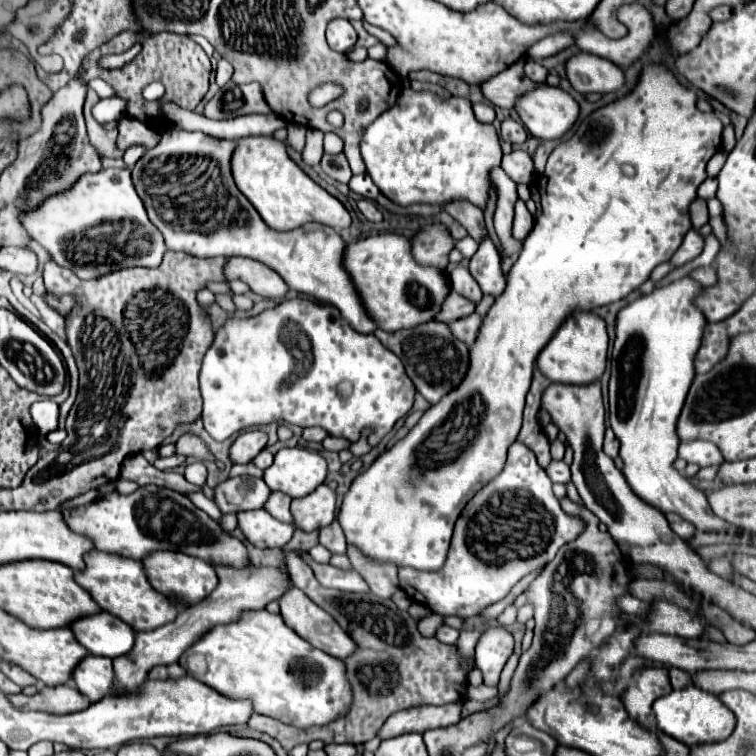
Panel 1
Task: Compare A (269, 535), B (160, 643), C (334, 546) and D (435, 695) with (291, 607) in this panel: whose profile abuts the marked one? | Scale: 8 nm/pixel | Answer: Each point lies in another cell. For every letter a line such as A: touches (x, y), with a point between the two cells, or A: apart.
A: apart
B: touches (284, 592)
C: apart
D: touches (333, 618)

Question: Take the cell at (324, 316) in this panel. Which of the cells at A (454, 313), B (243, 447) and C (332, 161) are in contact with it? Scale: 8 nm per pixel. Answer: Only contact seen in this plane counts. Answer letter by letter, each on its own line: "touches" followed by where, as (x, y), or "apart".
A: apart
B: touches (248, 428)
C: apart

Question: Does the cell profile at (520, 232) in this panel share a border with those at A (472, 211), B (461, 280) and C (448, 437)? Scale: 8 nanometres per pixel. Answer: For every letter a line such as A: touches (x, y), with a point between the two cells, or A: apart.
A: apart
B: apart
C: touches (529, 231)

